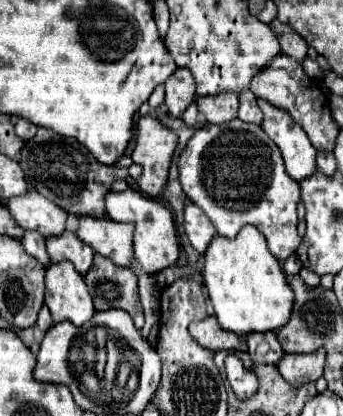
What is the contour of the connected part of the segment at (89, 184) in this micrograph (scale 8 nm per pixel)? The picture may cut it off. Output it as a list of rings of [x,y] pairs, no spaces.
[[[40,127],[36,139],[30,139],[22,149],[20,167],[26,173],[26,181],[44,197],[52,199],[64,211],[76,217],[106,217],[104,197],[110,191],[112,181],[126,179],[128,171],[124,167],[102,165],[96,157],[78,141],[62,137],[50,129]]]

